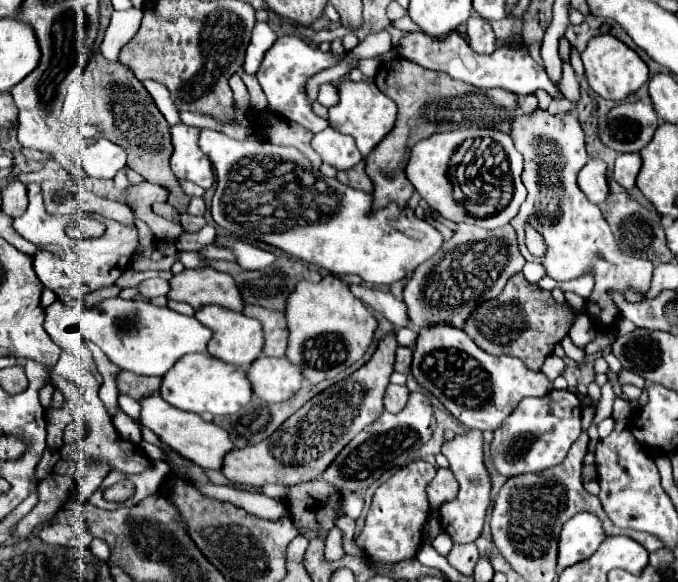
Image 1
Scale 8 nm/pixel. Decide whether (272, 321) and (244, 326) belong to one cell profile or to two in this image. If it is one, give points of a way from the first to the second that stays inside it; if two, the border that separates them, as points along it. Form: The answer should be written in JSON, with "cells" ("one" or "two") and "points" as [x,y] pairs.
{"cells":"two","points":[[244,312],[244,314],[254,317],[262,323],[265,336],[265,344],[263,347],[263,351]]}

